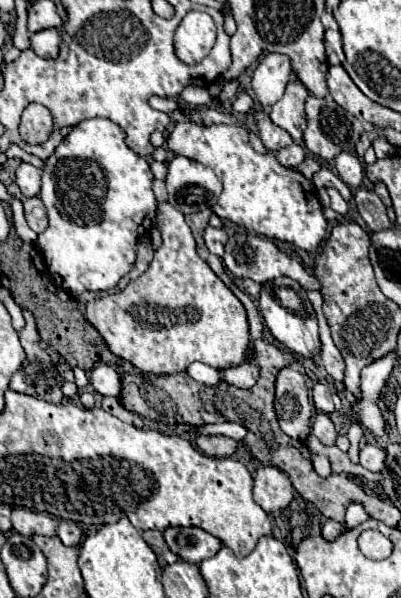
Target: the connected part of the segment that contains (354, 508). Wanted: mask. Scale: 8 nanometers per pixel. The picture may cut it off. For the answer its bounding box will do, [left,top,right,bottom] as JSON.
[345,503,369,529]

